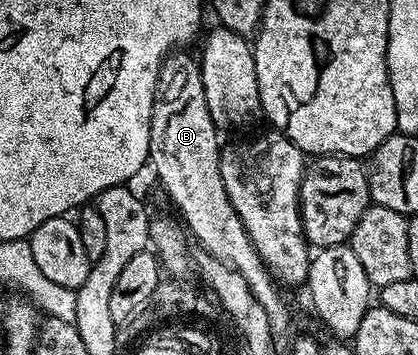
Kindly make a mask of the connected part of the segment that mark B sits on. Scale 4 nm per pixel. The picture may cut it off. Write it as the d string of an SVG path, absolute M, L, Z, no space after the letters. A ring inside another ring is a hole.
M177 49L169 54L157 78L149 130L148 162L151 167L153 163L157 170L157 179L165 186L170 201L177 206L176 214L183 220L188 234L193 239L197 238L208 254L241 274L251 293L255 293L259 305L263 305L274 332L281 333L289 327L289 311L277 292L279 287L274 276L259 257L239 213L235 213L227 197L221 176L222 144L217 143L219 128L208 112L201 65L185 51L188 50Z

